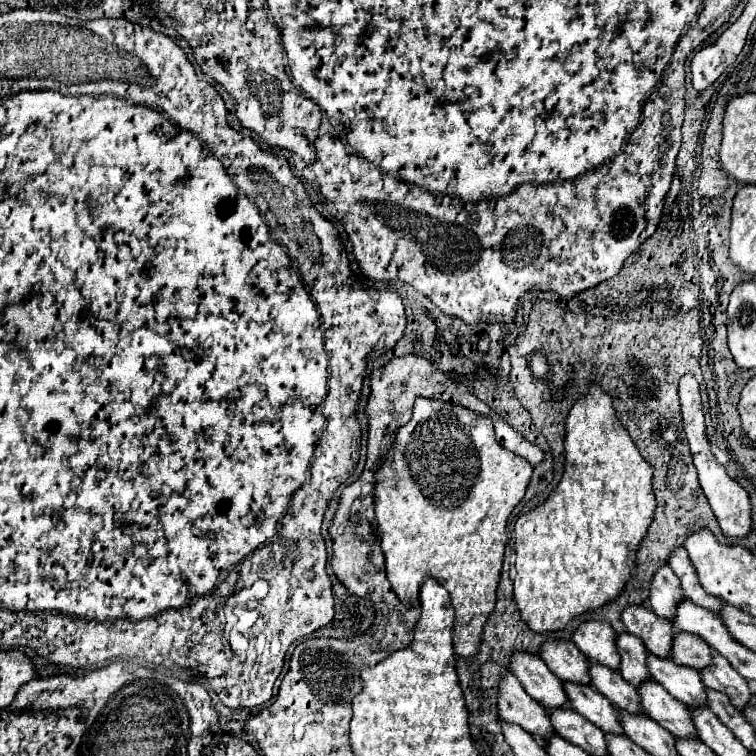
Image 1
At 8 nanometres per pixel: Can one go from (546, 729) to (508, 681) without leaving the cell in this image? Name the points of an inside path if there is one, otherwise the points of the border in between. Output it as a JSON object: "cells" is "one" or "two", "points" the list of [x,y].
{"cells":"one","points":[[525,706]]}

